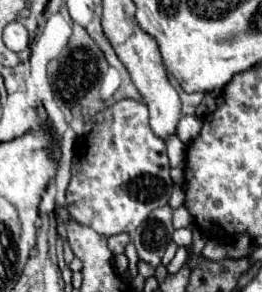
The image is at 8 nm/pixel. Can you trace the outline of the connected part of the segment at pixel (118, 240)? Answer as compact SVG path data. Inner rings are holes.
M127 233L111 235L111 237L109 237L109 249L111 249L115 255L119 255L119 253L123 253L123 251L125 251L127 241L129 241L129 235L127 235Z

